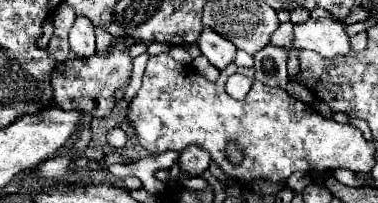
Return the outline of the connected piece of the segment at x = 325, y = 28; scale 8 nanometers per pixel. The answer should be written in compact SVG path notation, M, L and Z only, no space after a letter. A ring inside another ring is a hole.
M308 18L294 26L294 46L300 50L314 50L326 58L346 56L352 52L346 24L336 18Z

